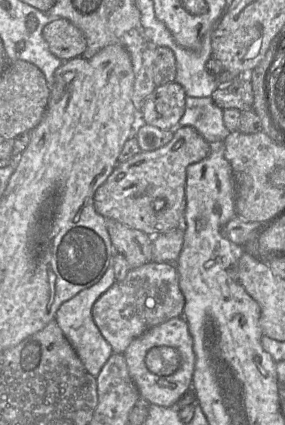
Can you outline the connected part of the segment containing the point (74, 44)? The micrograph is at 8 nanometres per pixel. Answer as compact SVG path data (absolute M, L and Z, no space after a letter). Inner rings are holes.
M64 18L49 22L43 29L43 37L51 53L64 62L81 57L87 48L83 32Z

